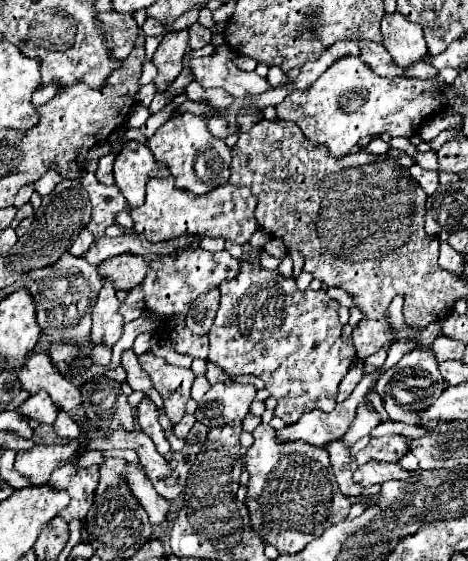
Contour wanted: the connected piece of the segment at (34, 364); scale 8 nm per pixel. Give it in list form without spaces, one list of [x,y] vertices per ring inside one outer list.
[[[32,353],[24,365],[18,369],[18,379],[22,383],[22,389],[28,393],[36,393],[44,389],[52,401],[64,409],[70,415],[76,415],[78,421],[84,421],[86,415],[80,407],[80,391],[76,385],[66,381],[58,369],[52,365],[50,357],[44,353]]]

